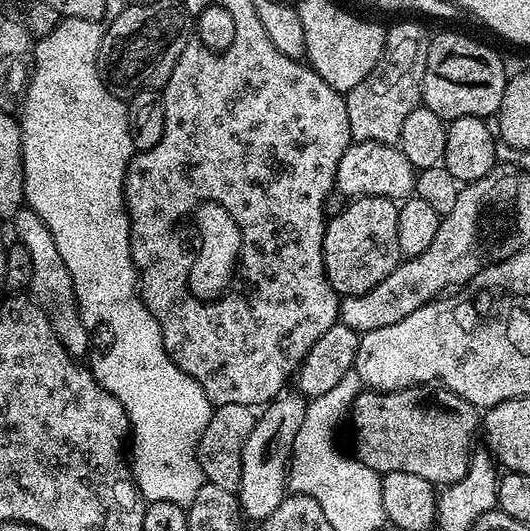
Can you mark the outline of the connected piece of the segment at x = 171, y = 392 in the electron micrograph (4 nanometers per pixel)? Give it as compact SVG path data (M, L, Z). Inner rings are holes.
M68 17L60 20L58 26L54 28L50 35L40 38L34 44L33 68L23 95L23 100L25 99L23 115L21 113L19 117L22 131L23 182L25 183L25 195L27 196L25 205L26 208L39 215L45 226L52 232L53 240L57 243L57 250L60 251L61 257L69 269L69 274L72 276L76 299L83 320L91 327L95 327L95 324L104 325L111 332L111 346L96 359L95 365L93 364L93 372L95 378L101 383L101 387L105 391L112 393L123 404L127 412L129 429L133 434L133 445L135 441L135 465L133 461L135 484L138 485L140 493L148 502L168 501L169 503L177 503L186 507L193 503L197 491L205 483L203 472L199 466L199 458L195 456L195 452L199 446L201 435L211 418L213 406L202 387L192 377L185 375L185 371L181 371L171 362L171 357L163 346L159 320L143 304L141 277L131 258L131 220L127 214L127 204L123 194L125 175L136 148L131 138L131 132L128 129L127 104L122 98L113 95L99 73L98 60L100 44L103 41L103 30L104 26L99 21L87 20L84 17Z

